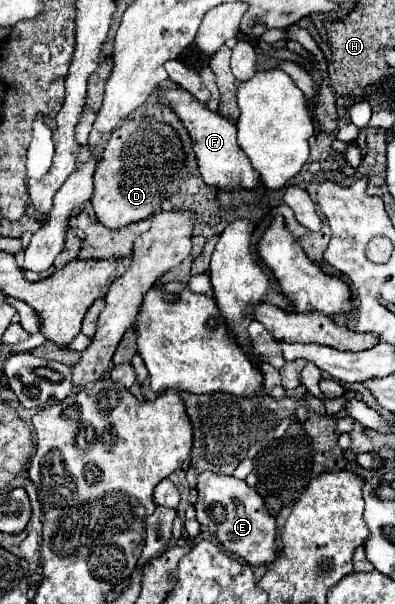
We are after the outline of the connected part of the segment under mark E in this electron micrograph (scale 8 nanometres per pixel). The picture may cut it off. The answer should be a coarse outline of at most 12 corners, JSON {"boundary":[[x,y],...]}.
{"boundary":[[202,473],[198,523],[252,567],[276,559],[276,521],[246,481]]}

